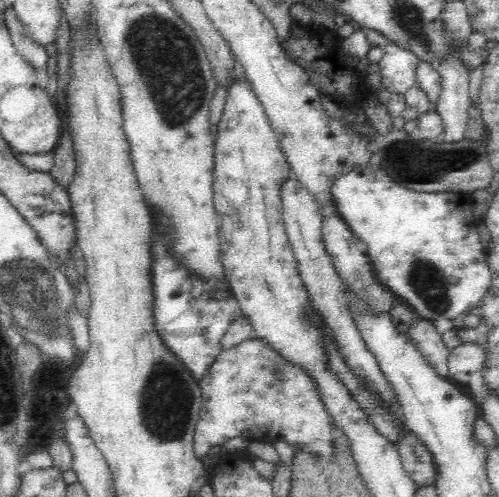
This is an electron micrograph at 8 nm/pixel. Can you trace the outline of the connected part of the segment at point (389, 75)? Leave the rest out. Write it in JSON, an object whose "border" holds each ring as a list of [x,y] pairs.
{"border":[[[387,38],[387,41],[382,43],[380,48],[384,51],[383,57],[377,62],[381,89],[386,89],[392,94],[404,93],[411,85],[416,83],[416,69],[420,60],[419,54],[415,54],[408,47],[401,46],[399,42],[395,42],[391,38]]]}

